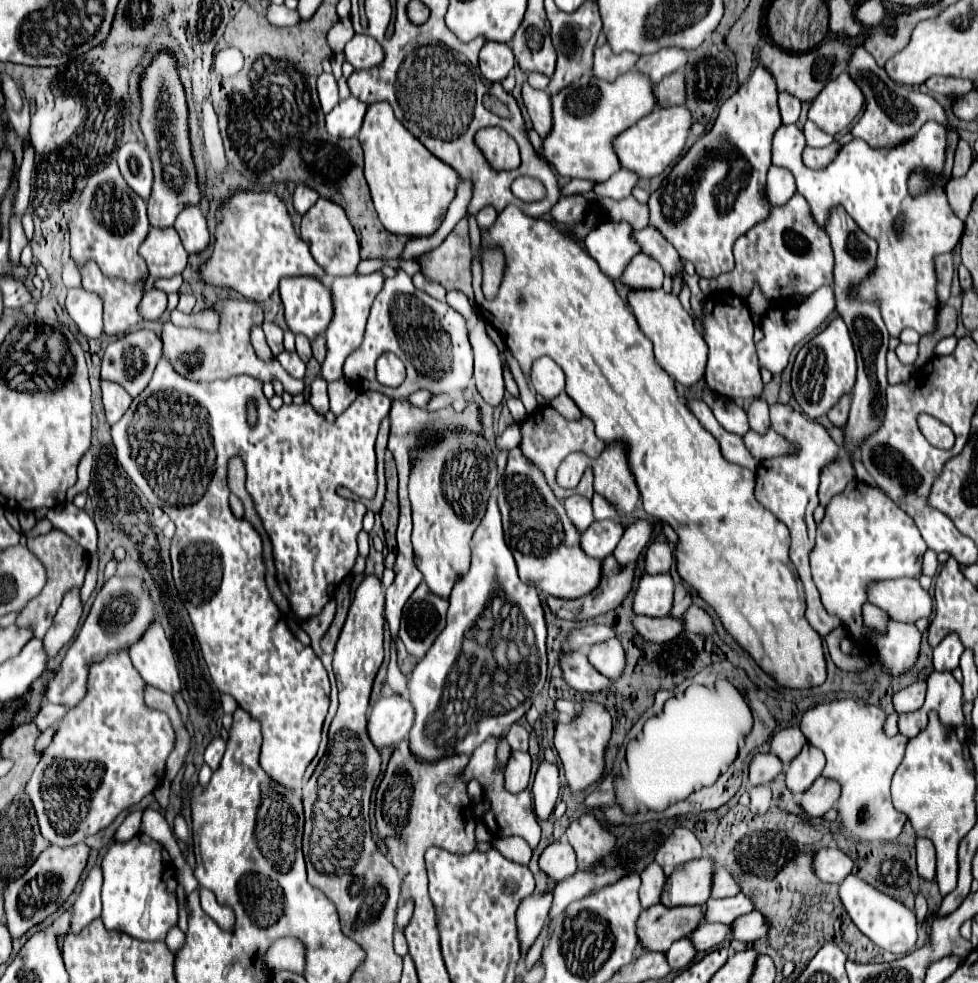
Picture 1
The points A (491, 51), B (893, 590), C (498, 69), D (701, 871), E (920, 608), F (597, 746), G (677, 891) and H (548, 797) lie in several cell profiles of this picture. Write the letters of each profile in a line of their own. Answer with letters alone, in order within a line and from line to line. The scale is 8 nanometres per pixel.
A C
B E
D G
F
H

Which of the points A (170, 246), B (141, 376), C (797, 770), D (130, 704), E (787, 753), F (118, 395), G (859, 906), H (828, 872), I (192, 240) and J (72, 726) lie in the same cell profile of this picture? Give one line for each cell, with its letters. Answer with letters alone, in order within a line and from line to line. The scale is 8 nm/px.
A
B
C
D J
E
F
G
H
I

